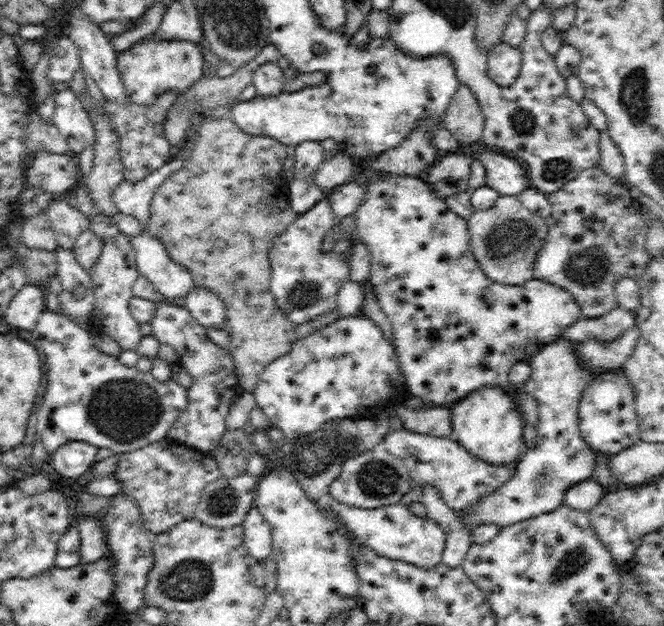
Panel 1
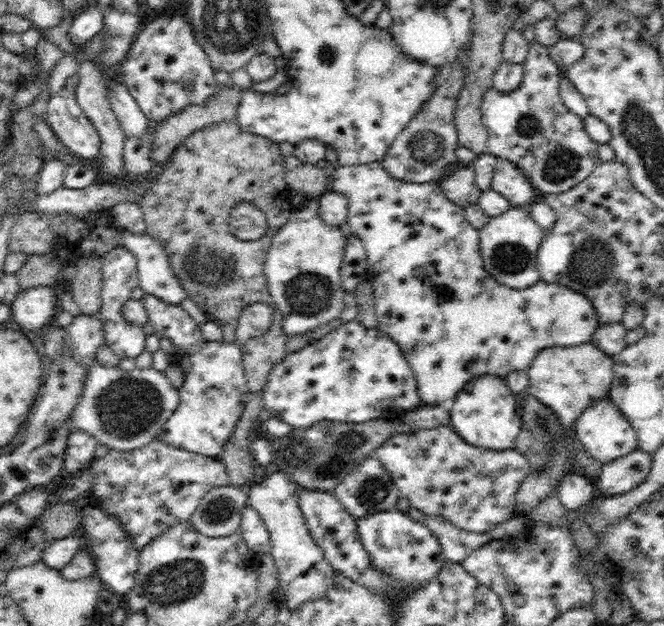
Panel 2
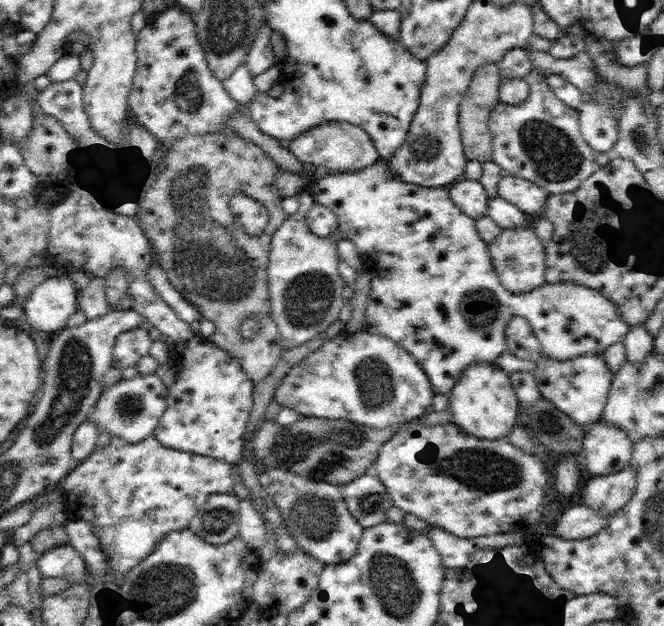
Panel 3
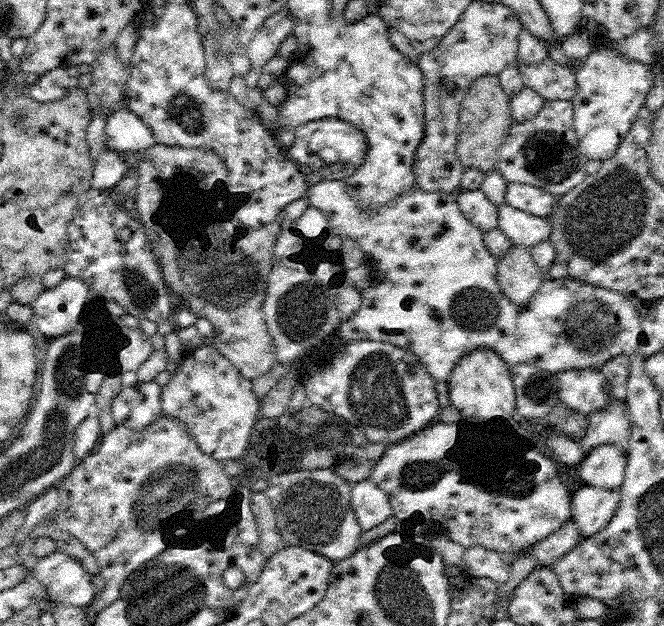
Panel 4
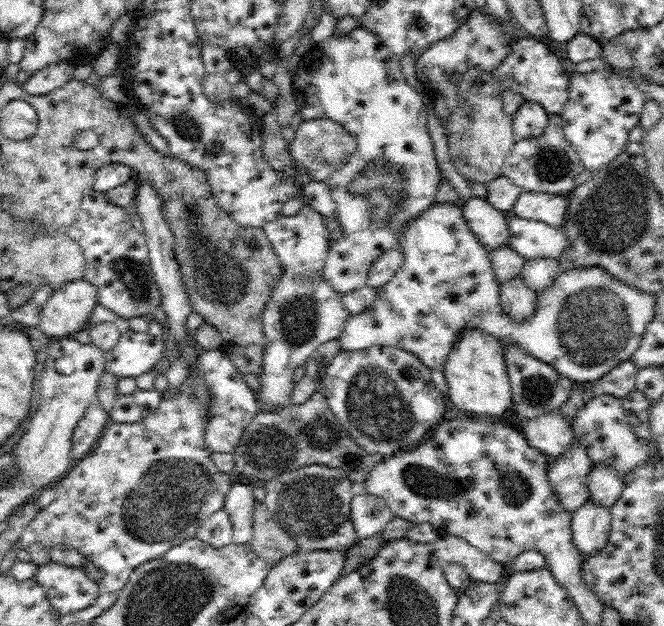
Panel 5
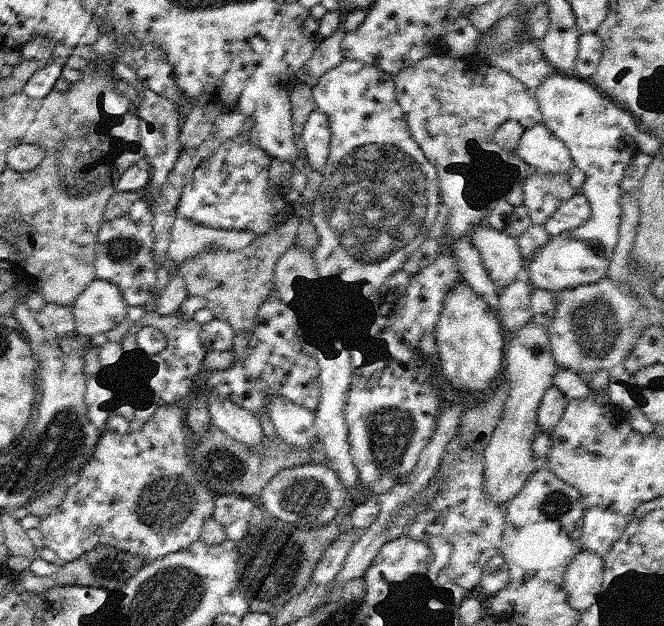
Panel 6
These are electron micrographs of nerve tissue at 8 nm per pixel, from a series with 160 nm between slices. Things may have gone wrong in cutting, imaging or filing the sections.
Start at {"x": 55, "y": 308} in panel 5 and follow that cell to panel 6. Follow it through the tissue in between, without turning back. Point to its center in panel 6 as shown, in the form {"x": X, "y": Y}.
{"x": 101, "y": 307}

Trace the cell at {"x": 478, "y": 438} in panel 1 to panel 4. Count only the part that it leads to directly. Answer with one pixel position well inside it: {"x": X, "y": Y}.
{"x": 481, "y": 385}

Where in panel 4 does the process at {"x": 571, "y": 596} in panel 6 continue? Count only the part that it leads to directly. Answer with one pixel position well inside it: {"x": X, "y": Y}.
{"x": 592, "y": 509}

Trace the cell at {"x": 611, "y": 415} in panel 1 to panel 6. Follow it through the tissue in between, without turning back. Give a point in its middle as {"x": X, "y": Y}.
{"x": 602, "y": 526}

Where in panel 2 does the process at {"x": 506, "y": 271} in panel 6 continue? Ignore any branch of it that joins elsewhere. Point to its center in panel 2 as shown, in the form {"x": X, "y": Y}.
{"x": 459, "y": 185}

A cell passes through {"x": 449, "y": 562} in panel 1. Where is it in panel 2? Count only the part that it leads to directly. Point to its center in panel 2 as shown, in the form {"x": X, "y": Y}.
{"x": 455, "y": 544}

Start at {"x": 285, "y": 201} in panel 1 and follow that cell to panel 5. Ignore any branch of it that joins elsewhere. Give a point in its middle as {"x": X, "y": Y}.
{"x": 230, "y": 271}

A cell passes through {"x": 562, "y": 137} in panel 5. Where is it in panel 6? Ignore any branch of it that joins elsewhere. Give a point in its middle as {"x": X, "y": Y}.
{"x": 542, "y": 195}

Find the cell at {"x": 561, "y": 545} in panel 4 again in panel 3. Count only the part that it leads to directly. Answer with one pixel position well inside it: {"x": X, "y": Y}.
{"x": 580, "y": 522}

